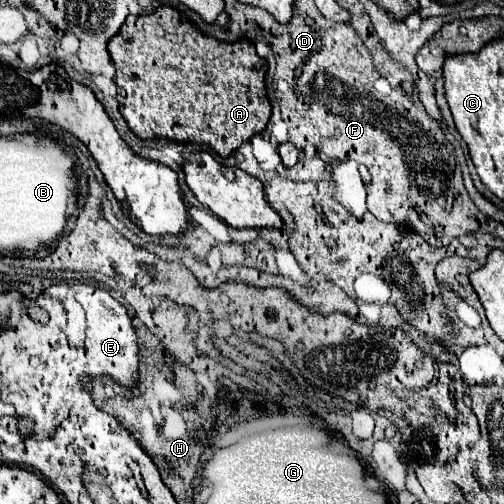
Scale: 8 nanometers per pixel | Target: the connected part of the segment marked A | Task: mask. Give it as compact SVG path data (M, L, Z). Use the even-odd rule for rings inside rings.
M170 5L158 7L150 15L128 15L122 29L108 41L110 57L116 65L116 85L120 113L140 139L172 139L208 143L220 157L234 153L252 135L264 131L272 105L266 97L266 59L256 55L254 43L246 37L224 43L200 33L188 17Z

